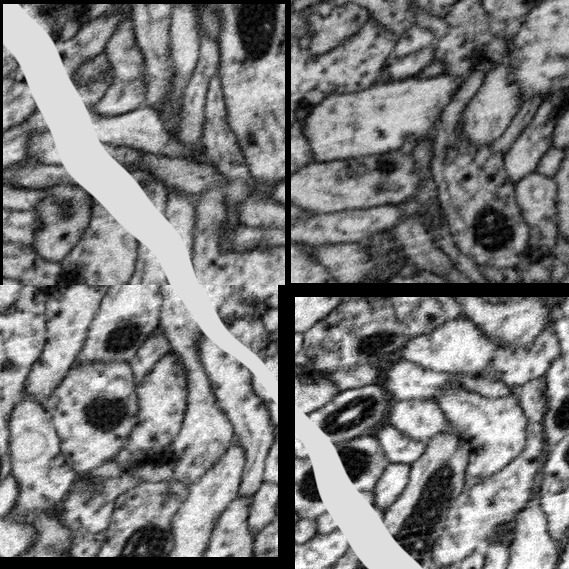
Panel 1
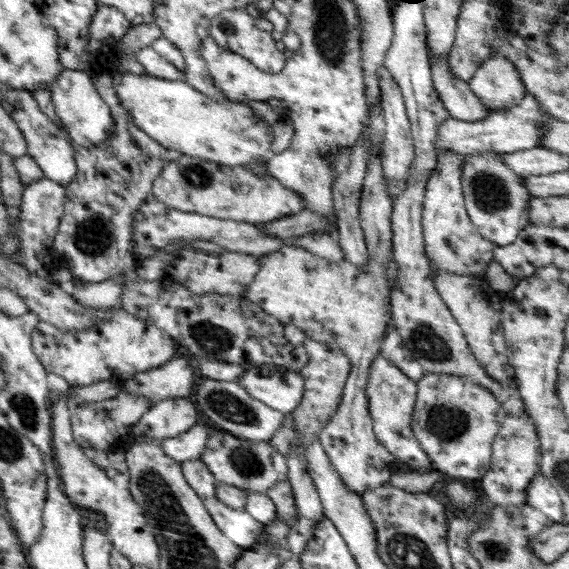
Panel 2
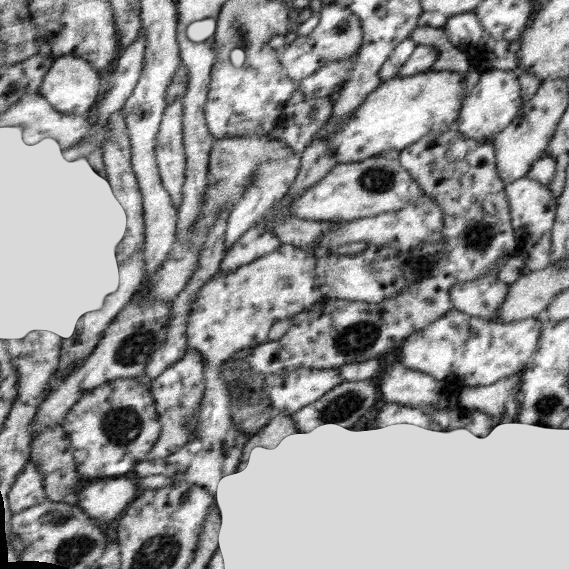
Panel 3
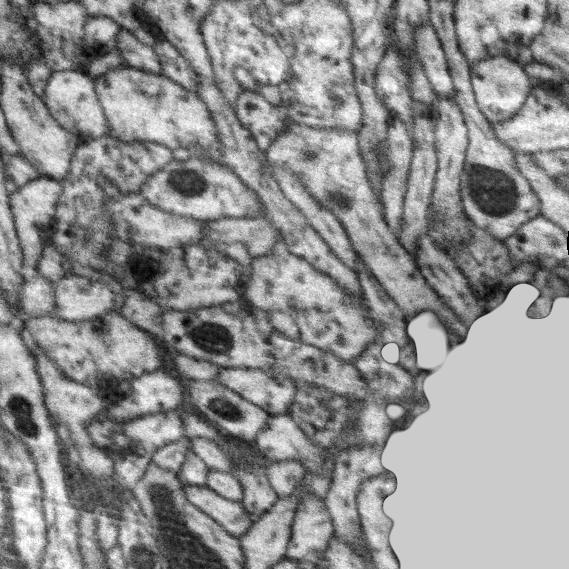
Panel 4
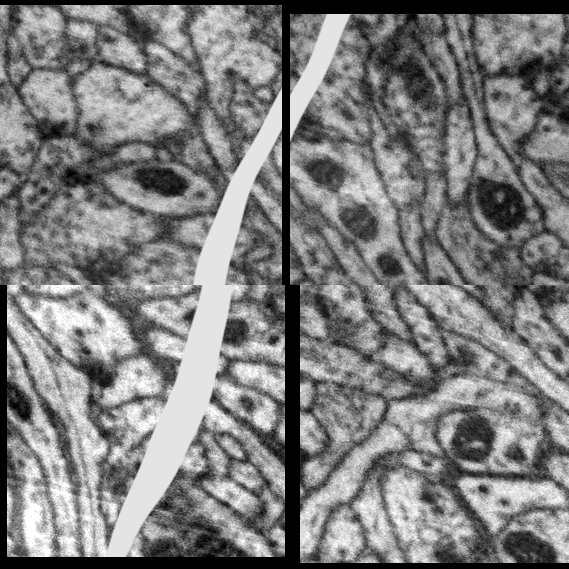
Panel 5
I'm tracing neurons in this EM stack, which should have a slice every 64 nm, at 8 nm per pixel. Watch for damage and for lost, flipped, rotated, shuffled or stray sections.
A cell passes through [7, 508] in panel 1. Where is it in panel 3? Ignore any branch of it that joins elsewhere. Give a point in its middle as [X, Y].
[32, 490]

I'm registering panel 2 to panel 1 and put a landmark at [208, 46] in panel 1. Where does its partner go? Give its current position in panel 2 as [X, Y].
[383, 56]

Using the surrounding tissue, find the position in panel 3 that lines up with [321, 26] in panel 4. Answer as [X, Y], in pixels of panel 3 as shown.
[247, 26]

